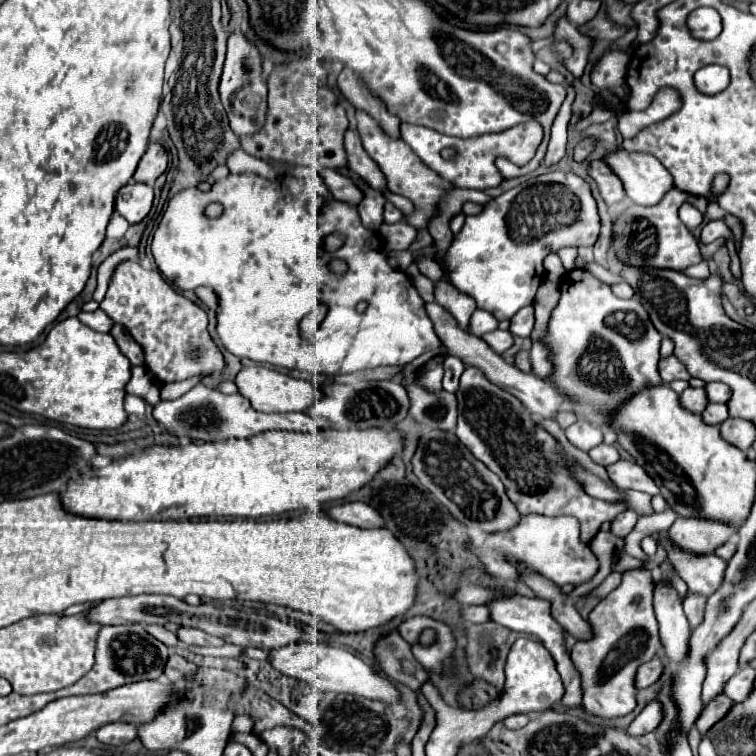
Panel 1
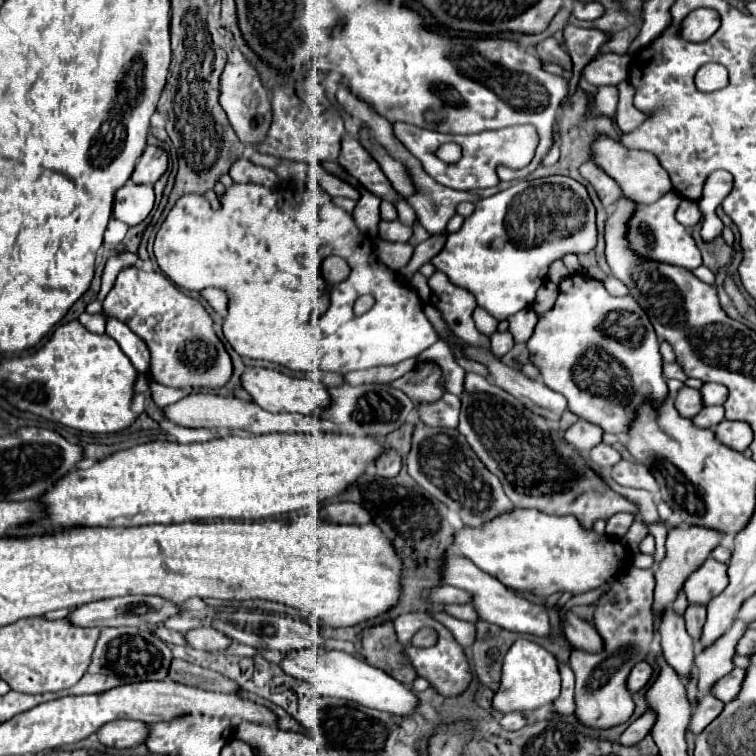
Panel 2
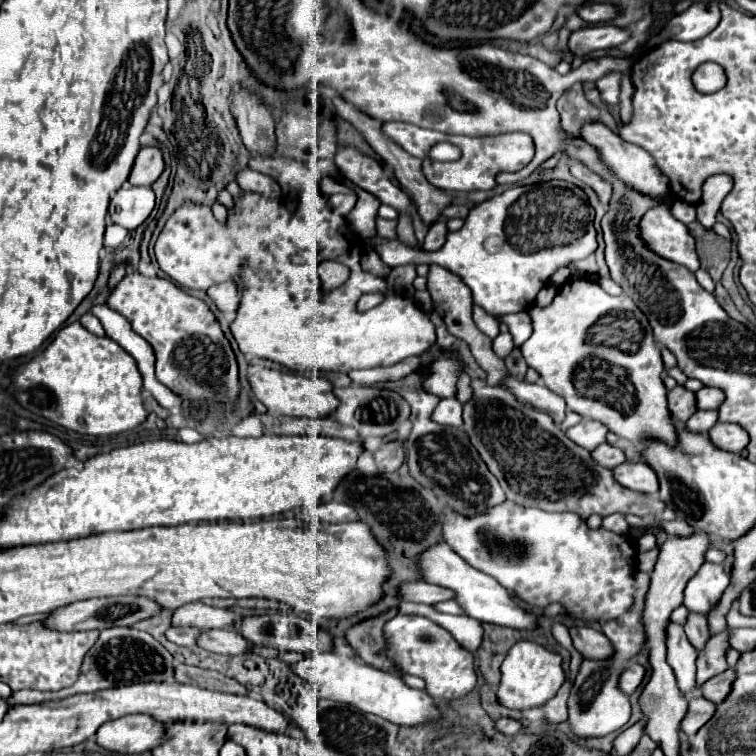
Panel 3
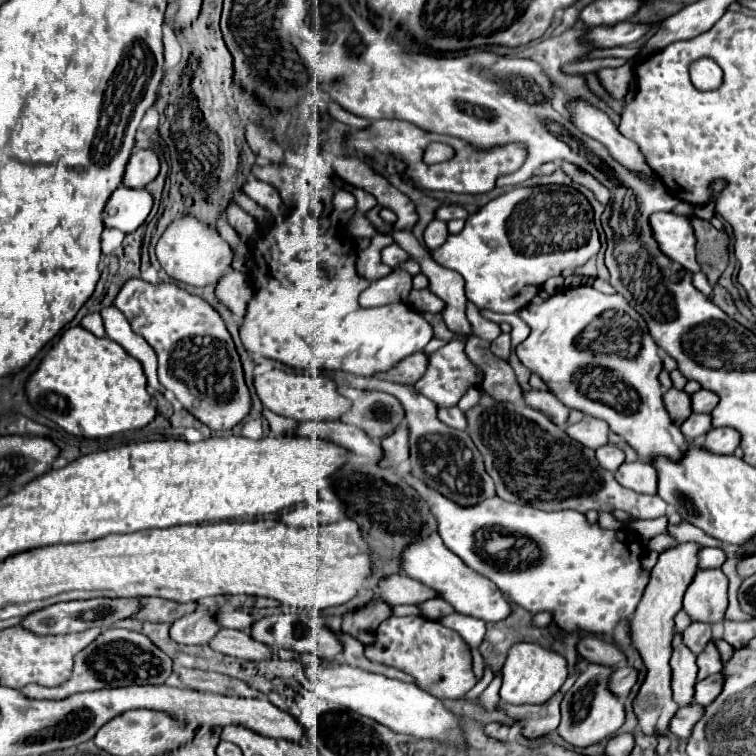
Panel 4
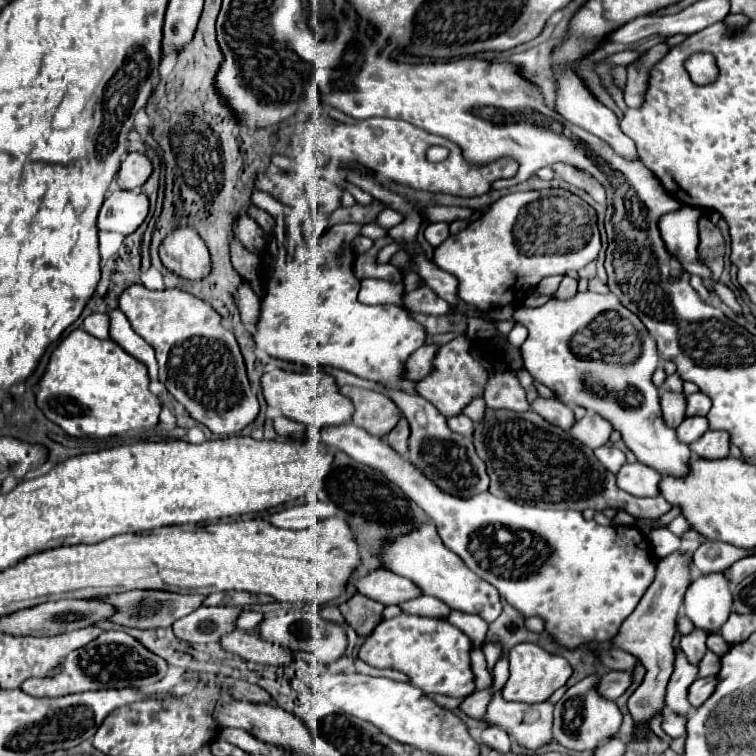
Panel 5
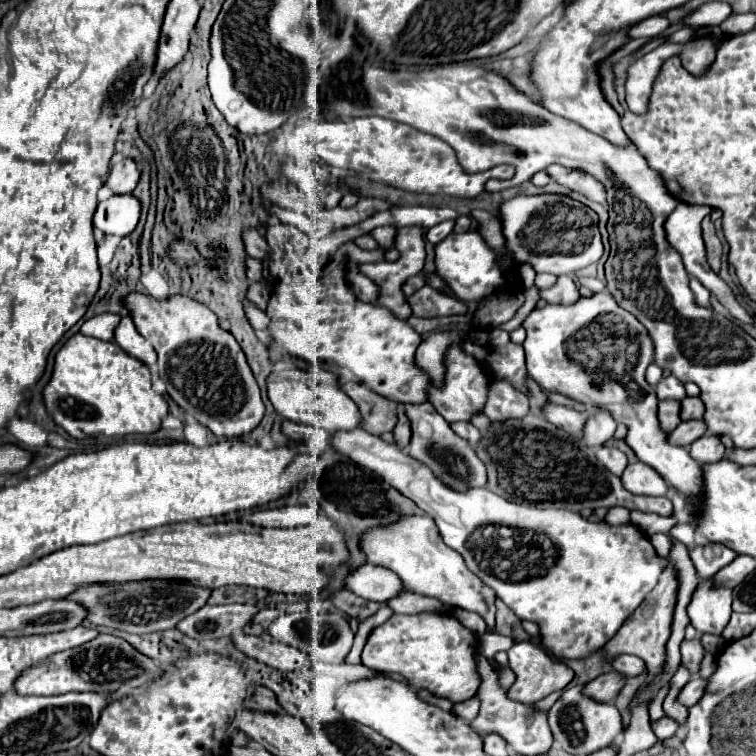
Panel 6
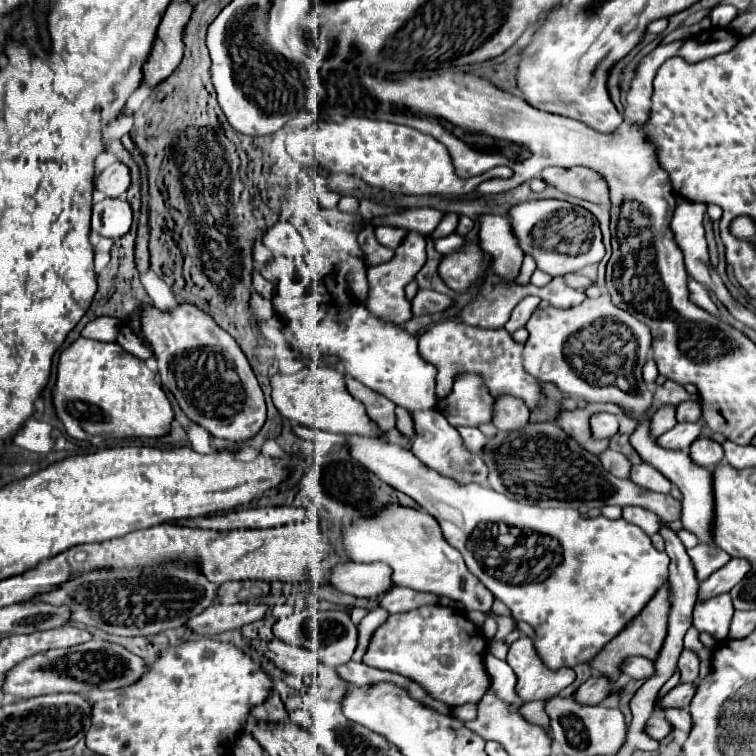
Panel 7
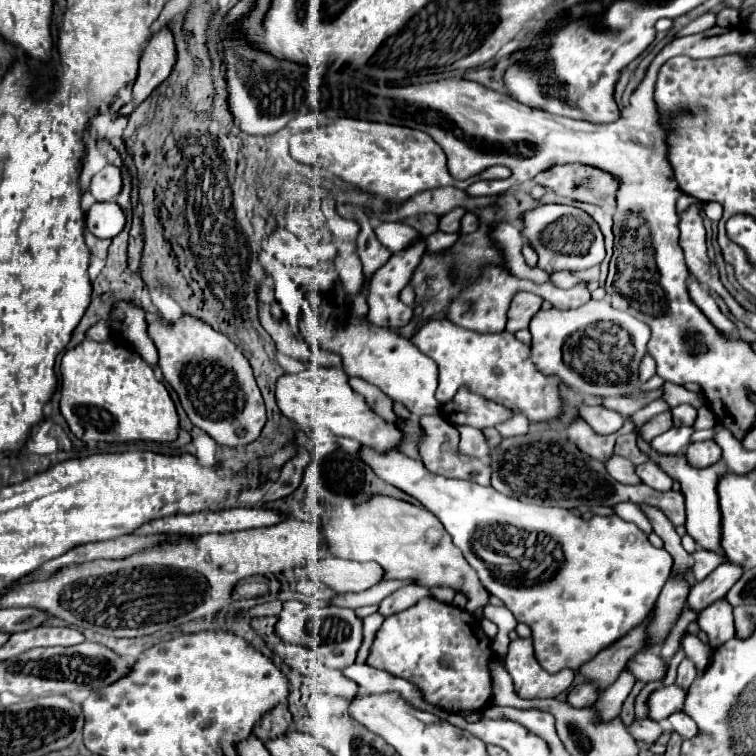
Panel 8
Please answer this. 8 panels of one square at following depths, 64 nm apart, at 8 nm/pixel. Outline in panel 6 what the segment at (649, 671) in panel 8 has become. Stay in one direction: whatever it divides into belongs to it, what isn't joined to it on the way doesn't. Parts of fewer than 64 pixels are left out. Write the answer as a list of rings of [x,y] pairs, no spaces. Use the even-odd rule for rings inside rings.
[[[628,654],[618,656],[618,658],[612,662],[612,668],[614,668],[616,672],[628,676],[628,678],[632,678],[632,676],[640,676],[642,672],[648,670],[642,658],[638,658],[638,656],[628,656]]]

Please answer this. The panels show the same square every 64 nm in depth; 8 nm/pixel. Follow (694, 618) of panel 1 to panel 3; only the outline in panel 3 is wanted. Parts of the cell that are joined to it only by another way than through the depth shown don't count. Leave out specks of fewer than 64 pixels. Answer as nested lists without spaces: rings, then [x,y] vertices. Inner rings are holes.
[[[692,614],[688,616],[688,622],[684,626],[684,632],[688,636],[688,640],[692,642],[692,646],[696,650],[702,650],[704,644],[708,642],[710,634],[708,634],[708,620],[702,614]]]

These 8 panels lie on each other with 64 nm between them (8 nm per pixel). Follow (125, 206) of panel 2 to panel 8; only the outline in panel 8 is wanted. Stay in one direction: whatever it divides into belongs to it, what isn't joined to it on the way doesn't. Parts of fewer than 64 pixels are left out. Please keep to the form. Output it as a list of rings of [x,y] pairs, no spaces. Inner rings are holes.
[[[96,202],[86,214],[88,230],[96,238],[114,238],[124,228],[124,222],[124,212],[114,202]]]

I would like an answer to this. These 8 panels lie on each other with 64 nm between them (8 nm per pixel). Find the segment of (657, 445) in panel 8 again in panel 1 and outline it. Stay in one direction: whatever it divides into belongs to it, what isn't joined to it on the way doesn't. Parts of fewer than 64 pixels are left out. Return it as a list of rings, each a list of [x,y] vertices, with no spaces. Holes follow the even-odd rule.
[[[708,404],[706,410],[702,412],[702,418],[704,418],[704,422],[708,422],[712,426],[722,424],[728,418],[728,408],[726,408],[726,404]]]

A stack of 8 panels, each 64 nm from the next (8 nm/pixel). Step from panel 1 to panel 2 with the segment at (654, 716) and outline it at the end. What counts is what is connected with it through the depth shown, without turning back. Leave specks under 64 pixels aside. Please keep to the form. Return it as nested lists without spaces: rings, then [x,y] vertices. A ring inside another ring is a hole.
[[[648,710],[646,714],[642,714],[638,720],[634,720],[634,722],[622,732],[622,736],[618,738],[618,742],[620,742],[622,746],[636,746],[636,744],[650,732],[652,724],[654,724],[654,712]]]

